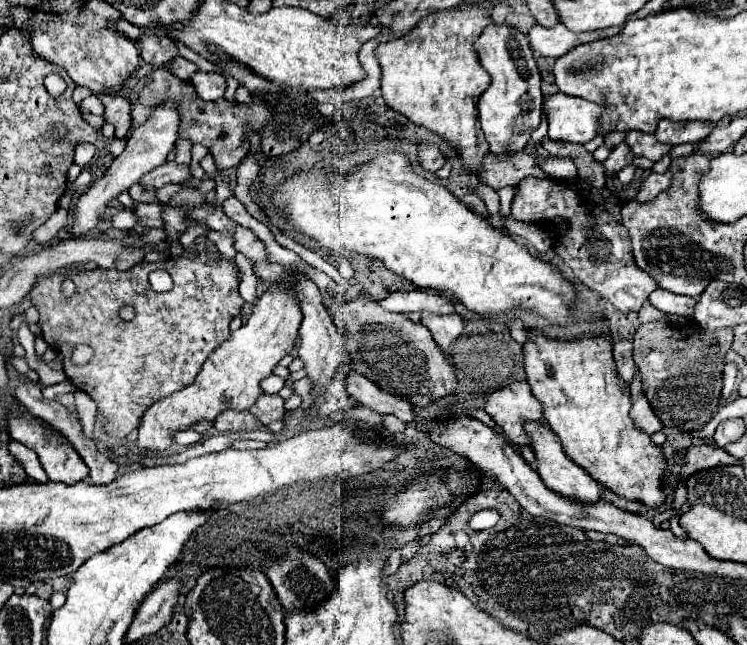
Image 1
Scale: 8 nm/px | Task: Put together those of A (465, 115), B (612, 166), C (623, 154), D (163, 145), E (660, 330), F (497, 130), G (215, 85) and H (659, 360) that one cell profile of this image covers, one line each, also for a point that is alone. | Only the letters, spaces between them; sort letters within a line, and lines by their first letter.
A
B C
D
E H
F
G

